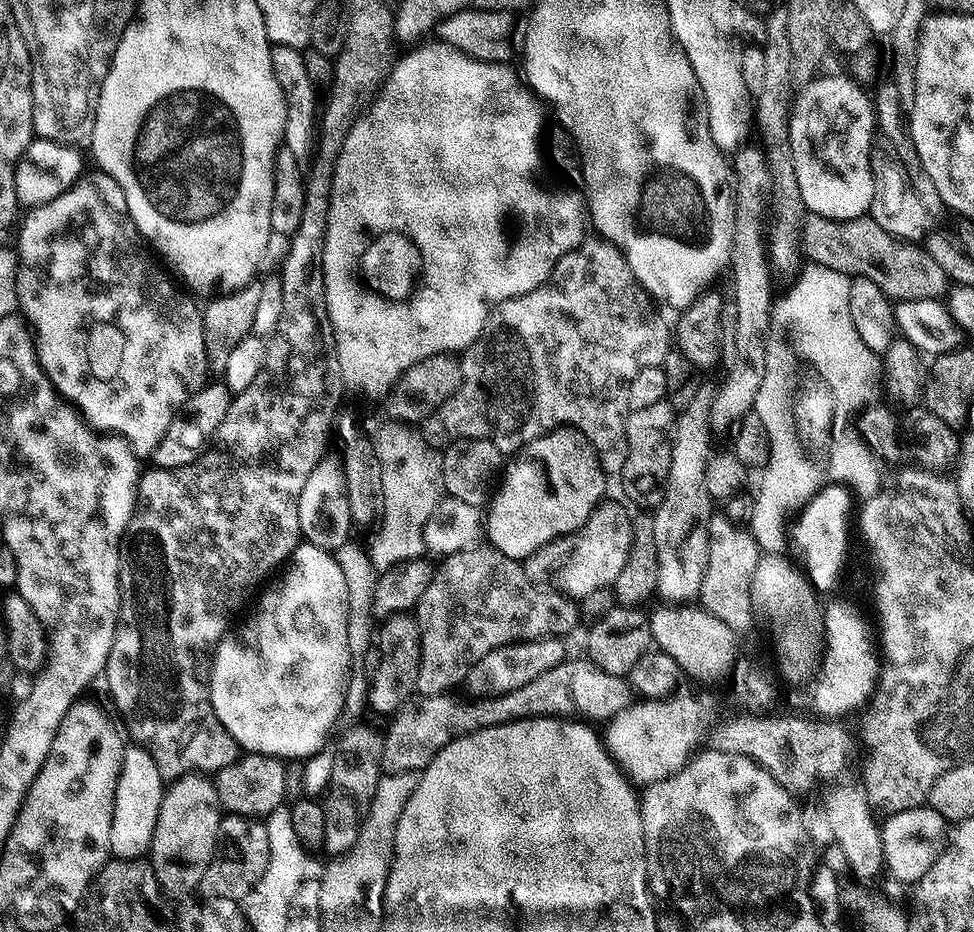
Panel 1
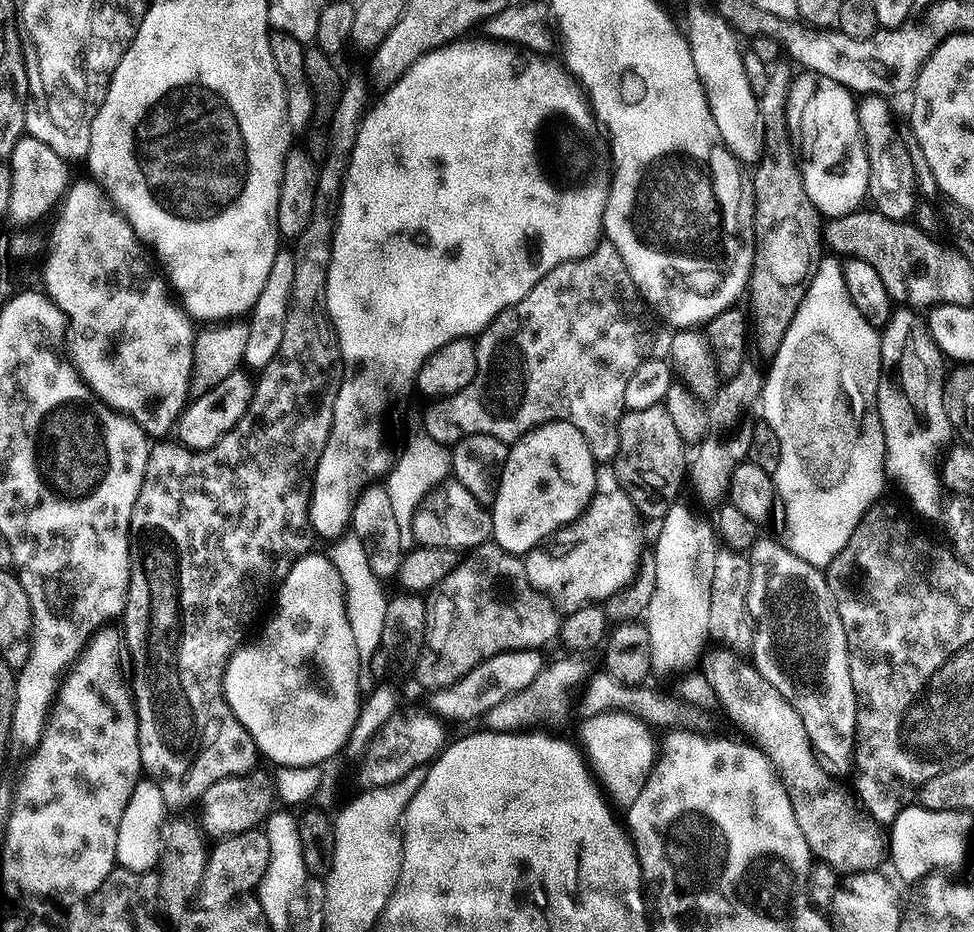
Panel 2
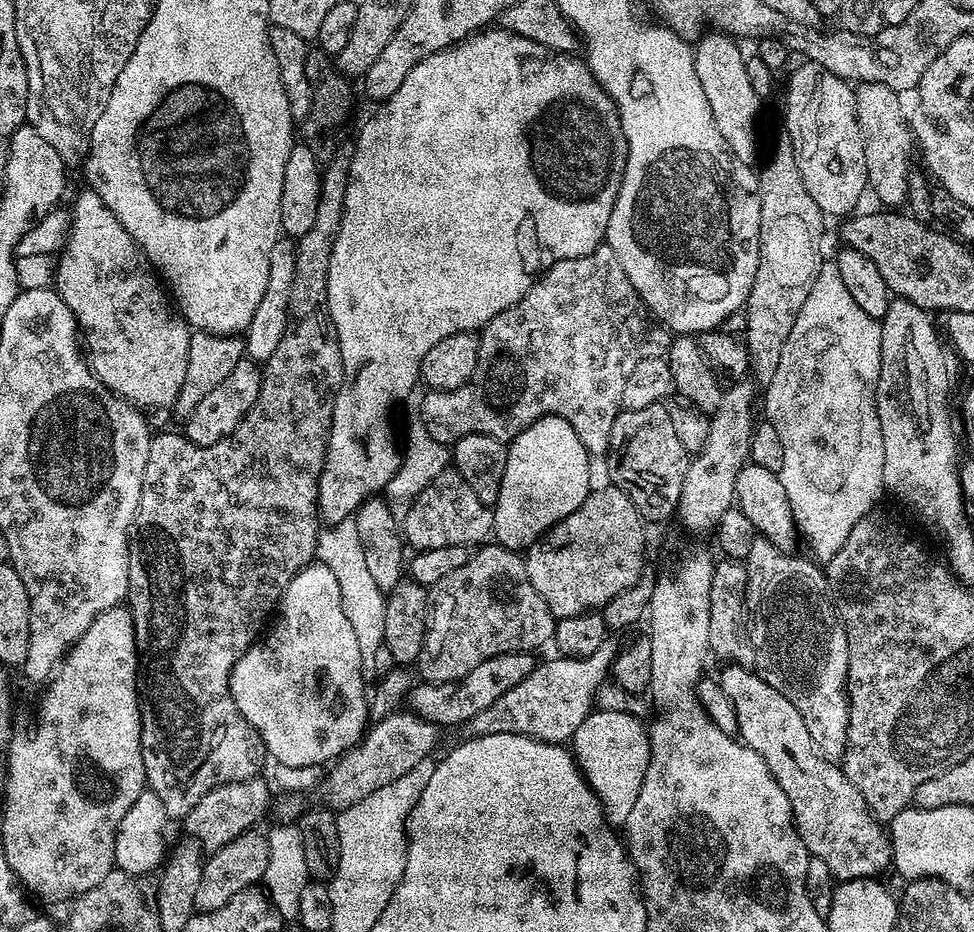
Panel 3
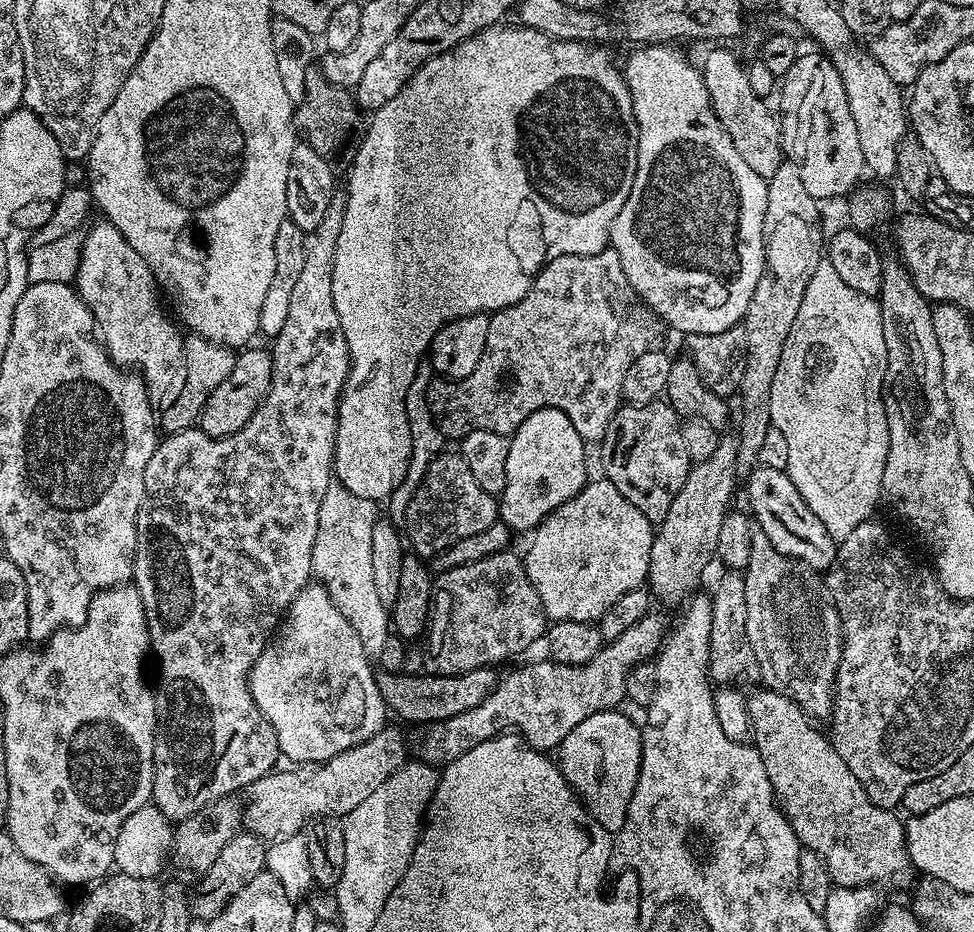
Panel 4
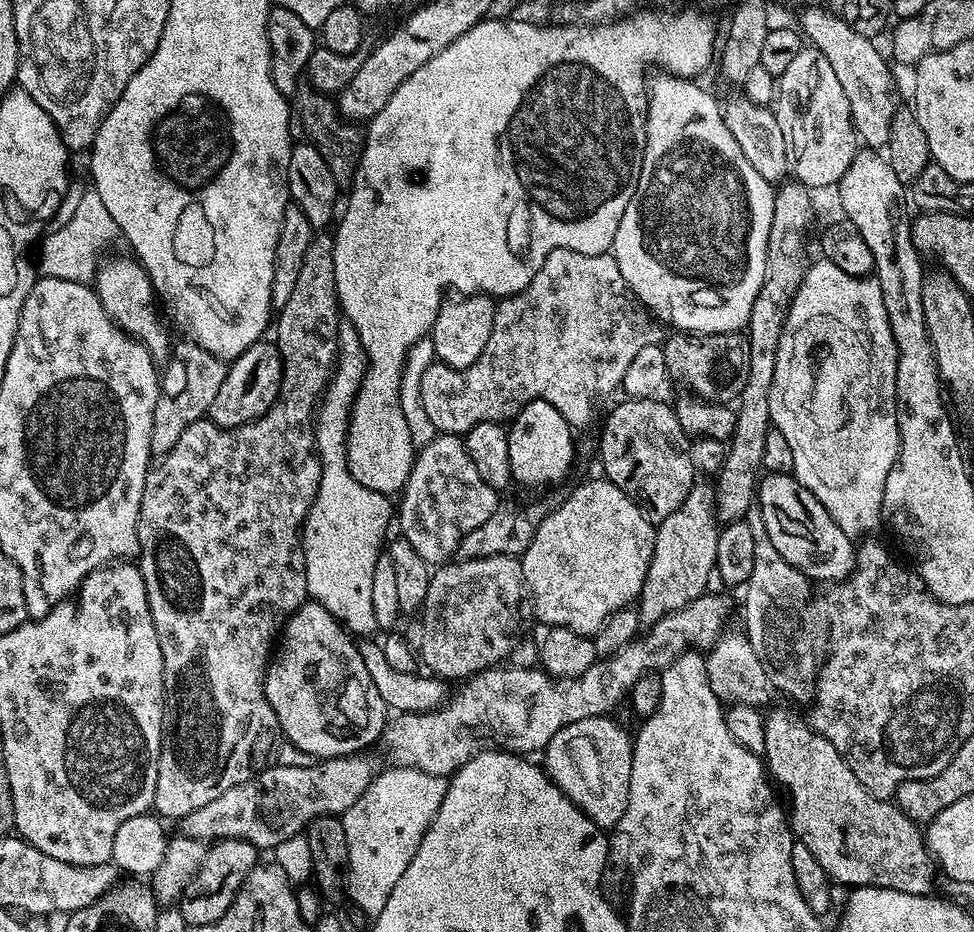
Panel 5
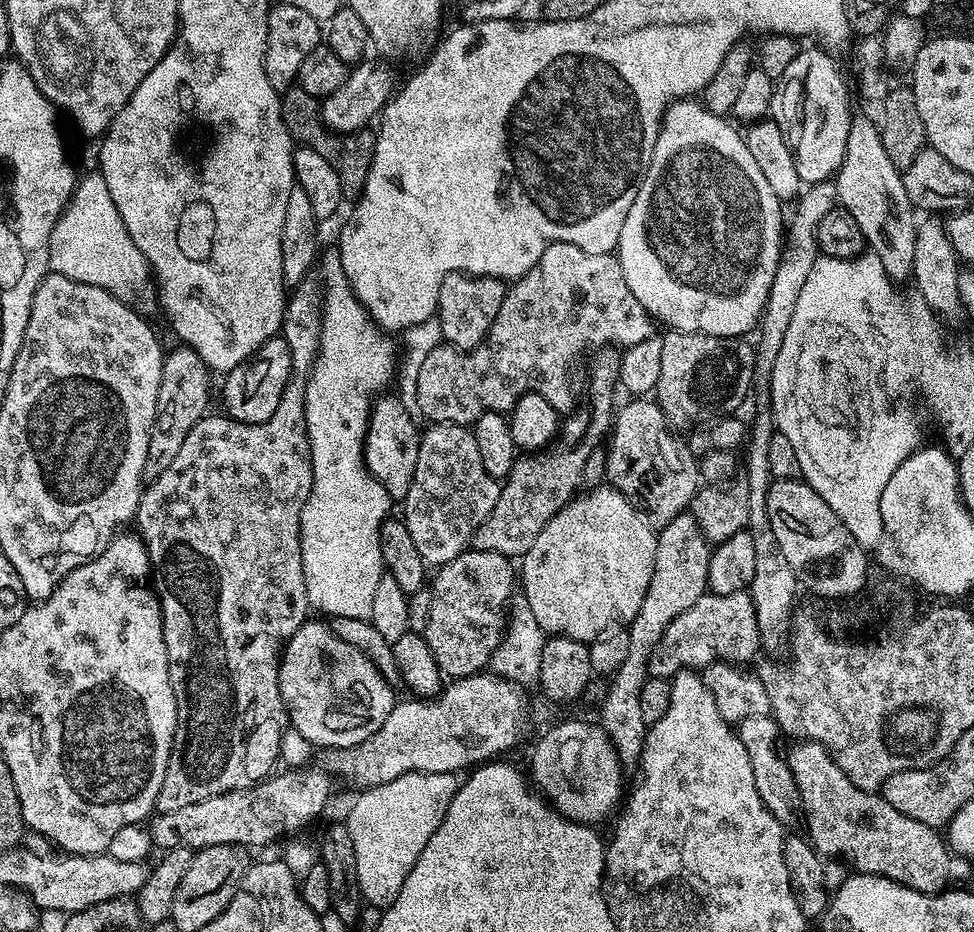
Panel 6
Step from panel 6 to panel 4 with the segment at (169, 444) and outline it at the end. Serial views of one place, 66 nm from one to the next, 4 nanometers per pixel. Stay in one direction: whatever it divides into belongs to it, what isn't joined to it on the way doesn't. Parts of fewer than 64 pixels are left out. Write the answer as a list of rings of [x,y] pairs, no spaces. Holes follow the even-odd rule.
[[[195,334],[184,336],[184,353],[178,374],[174,382],[162,393],[161,404],[158,404],[158,424],[165,433],[181,432],[193,427],[200,419],[202,406],[206,398],[218,390],[218,386],[234,370],[237,353],[224,344],[216,344]]]

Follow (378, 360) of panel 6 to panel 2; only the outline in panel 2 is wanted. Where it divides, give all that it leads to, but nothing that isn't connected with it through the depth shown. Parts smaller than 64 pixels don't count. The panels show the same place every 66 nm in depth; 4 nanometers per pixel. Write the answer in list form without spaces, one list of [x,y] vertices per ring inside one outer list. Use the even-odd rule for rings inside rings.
[[[345,534],[331,541],[330,550],[326,555],[331,560],[334,570],[338,570],[338,578],[342,578],[344,587],[344,601],[346,602],[346,614],[350,622],[350,630],[354,634],[354,647],[358,650],[358,658],[361,665],[368,665],[370,658],[374,658],[376,652],[381,651],[382,626],[386,622],[386,606],[389,597],[384,596],[384,588],[381,577],[370,570],[368,555],[364,549],[364,541],[358,537]]]

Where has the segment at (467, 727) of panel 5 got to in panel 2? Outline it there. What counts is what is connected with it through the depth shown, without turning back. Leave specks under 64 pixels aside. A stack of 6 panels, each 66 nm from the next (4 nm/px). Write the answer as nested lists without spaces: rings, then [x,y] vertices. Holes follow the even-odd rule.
[[[556,660],[549,663],[541,672],[538,674],[538,678],[534,678],[534,682],[530,682],[530,686],[526,686],[526,690],[522,690],[521,692],[515,692],[514,694],[510,694],[510,698],[506,698],[502,702],[498,702],[498,706],[494,706],[490,711],[488,711],[486,717],[487,727],[494,732],[523,732],[525,730],[536,730],[539,729],[541,726],[548,726],[544,724],[556,724],[559,720],[564,720],[568,716],[568,691],[571,690],[572,687],[575,686],[576,683],[583,681],[585,677],[589,675],[590,669],[588,670],[587,666],[583,664],[580,660]]]

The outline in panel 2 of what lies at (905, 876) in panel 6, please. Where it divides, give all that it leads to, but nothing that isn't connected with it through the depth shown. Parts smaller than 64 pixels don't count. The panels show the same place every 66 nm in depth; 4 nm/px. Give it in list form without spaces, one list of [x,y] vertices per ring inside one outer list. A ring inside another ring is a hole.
[[[716,646],[712,653],[705,655],[702,660],[702,673],[710,686],[714,688],[715,703],[721,708],[738,727],[746,733],[756,736],[755,743],[768,761],[776,768],[780,781],[784,784],[786,794],[790,798],[790,806],[794,806],[794,818],[798,818],[798,826],[810,846],[813,857],[819,863],[829,864],[838,874],[870,871],[879,869],[880,863],[886,860],[886,836],[881,825],[871,818],[860,821],[845,806],[837,790],[832,788],[832,780],[827,776],[825,765],[821,763],[812,750],[812,743],[802,726],[802,718],[788,702],[758,674],[758,670],[741,653],[733,652],[731,648]]]

